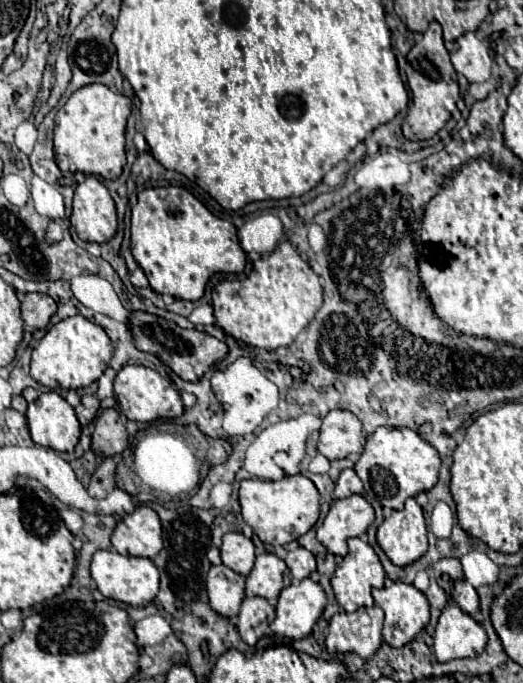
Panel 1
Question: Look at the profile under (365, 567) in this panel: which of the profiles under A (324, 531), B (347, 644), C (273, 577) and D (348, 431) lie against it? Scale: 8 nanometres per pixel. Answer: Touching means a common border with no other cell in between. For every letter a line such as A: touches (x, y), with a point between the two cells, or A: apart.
A: touches (347, 544)
B: touches (357, 608)
C: apart
D: apart

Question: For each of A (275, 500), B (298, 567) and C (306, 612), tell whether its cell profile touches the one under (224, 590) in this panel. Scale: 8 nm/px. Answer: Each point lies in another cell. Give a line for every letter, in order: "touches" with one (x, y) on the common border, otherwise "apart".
A: apart
B: apart
C: apart

